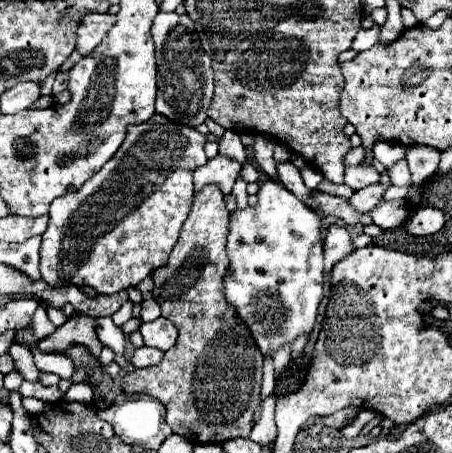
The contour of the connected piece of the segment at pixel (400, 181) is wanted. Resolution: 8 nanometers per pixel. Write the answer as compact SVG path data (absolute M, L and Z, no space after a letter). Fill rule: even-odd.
M399 159L393 167L389 167L387 175L393 185L411 185L411 175L409 175L409 167L405 159Z

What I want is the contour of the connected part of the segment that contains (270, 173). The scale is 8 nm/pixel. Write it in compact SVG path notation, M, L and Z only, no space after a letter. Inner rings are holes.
M257 135L253 151L255 151L255 159L257 159L263 175L275 181L277 169L275 169L275 161L273 161L273 139L269 139L269 135Z

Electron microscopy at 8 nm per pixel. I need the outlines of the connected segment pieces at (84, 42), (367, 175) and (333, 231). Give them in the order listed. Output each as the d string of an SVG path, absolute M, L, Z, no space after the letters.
M89 13L79 25L77 31L77 51L81 55L89 55L93 47L109 33L109 29L115 25L115 15L99 15L99 13Z
M353 165L345 169L345 183L349 187L353 187L355 191L371 185L371 183L379 183L381 173L375 167L363 167L363 165Z
M331 225L325 237L325 273L329 273L331 267L351 251L355 249L351 245L349 231L341 225Z

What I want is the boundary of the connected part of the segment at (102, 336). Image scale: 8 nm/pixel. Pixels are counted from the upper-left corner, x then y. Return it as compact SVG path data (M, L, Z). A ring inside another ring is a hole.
M109 317L95 319L95 331L97 331L97 337L103 345L111 347L115 353L125 351L125 335L121 333L121 329Z

